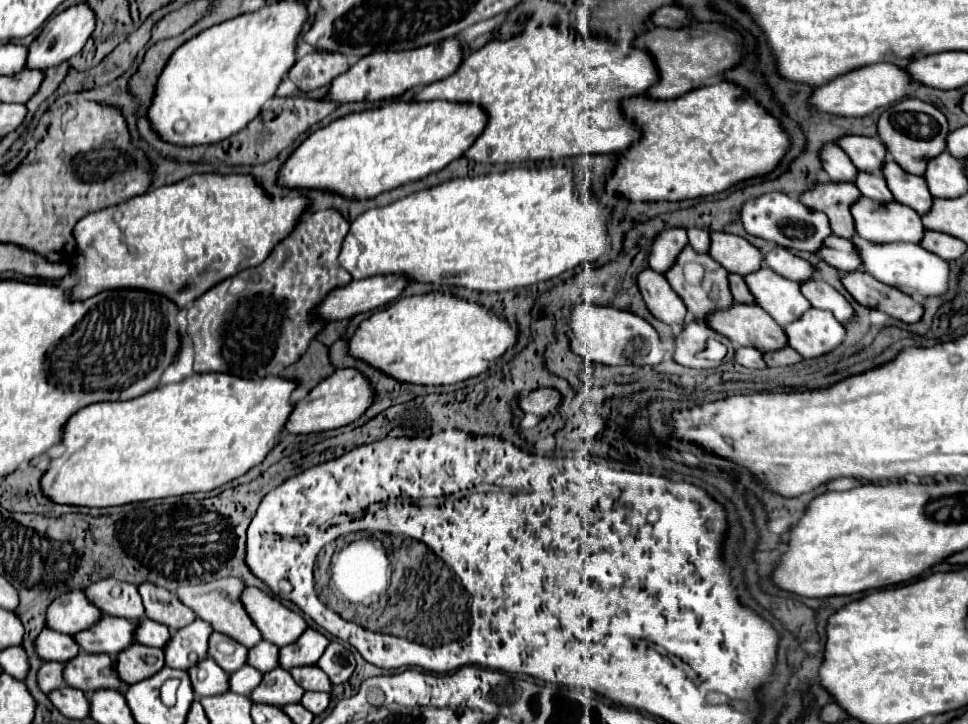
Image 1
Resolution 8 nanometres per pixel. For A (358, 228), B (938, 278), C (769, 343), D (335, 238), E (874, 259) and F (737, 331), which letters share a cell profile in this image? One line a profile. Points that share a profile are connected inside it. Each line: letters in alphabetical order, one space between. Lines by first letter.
A
B E
C F
D

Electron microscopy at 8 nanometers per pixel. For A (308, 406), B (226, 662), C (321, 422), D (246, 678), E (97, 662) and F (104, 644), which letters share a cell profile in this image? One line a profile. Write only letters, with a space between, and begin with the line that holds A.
A C
B
D
E
F

